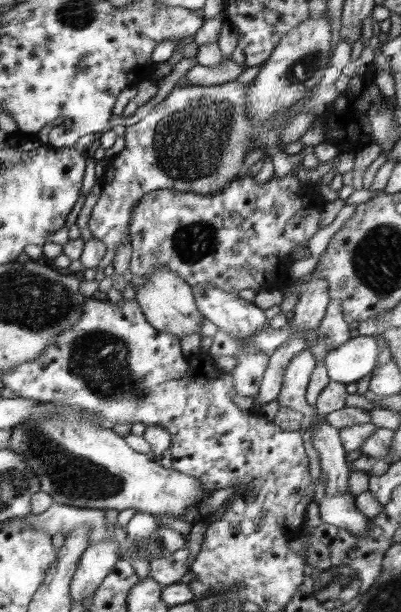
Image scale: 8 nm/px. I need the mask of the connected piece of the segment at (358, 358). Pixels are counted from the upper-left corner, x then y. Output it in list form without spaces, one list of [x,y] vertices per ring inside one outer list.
[[[357,334],[333,351],[327,351],[323,364],[330,380],[341,383],[358,383],[377,365],[381,351],[380,339]]]

